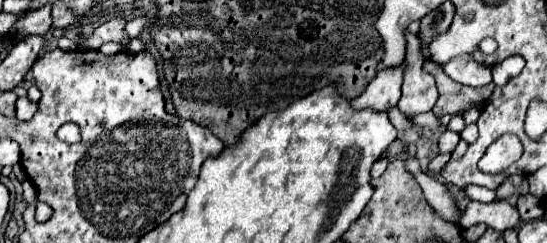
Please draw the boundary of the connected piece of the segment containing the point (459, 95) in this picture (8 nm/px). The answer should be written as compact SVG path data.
M433 61L425 63L425 71L429 71L435 77L435 83L439 89L439 101L433 107L433 113L437 117L443 117L445 113L461 115L465 109L469 109L473 105L481 105L483 101L487 101L487 97L491 95L493 87L495 87L495 83L489 83L485 87L467 87L467 85L455 83Z

